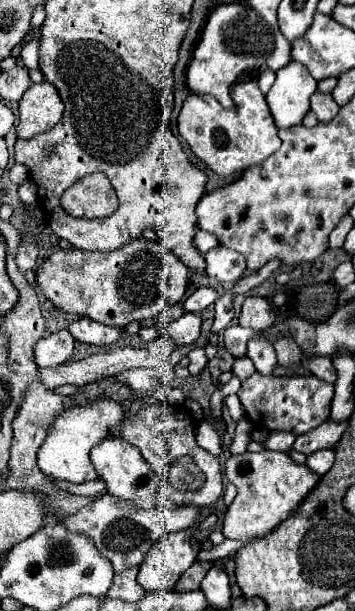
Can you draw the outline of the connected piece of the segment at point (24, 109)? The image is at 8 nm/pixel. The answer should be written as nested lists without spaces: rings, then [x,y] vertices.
[[[33,84],[19,100],[17,138],[33,138],[39,132],[53,128],[63,116],[63,102],[53,84]]]

